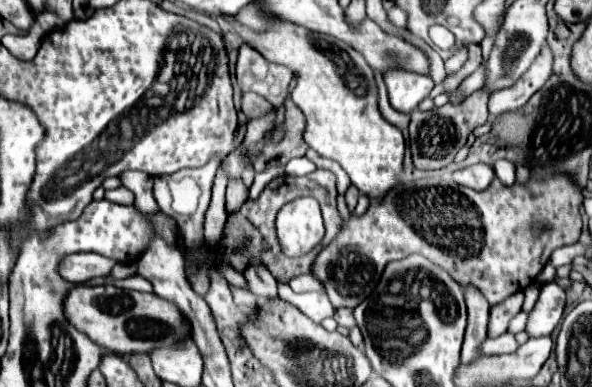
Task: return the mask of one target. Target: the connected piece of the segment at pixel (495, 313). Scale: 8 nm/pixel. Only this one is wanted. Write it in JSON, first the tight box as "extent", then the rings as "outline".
{"extent":[488,291,524,337],"outline":[[[518,291],[512,297],[508,297],[506,301],[490,307],[490,323],[488,323],[488,337],[498,337],[502,333],[506,333],[510,319],[520,311],[524,301],[524,293]]]}

